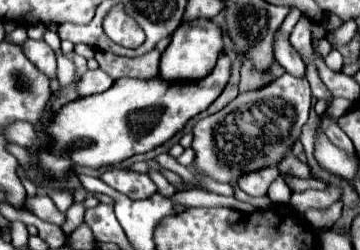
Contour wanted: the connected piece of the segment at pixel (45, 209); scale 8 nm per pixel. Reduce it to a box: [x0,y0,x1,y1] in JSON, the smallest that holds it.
[26,195,66,225]

